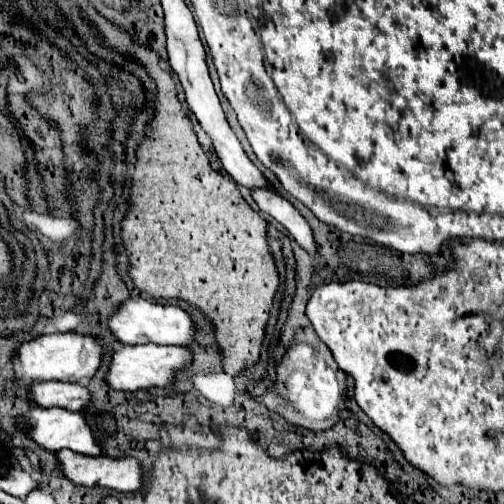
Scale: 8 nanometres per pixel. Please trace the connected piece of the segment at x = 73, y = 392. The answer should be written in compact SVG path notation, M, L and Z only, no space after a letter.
M35 382L27 398L41 408L67 408L71 412L81 410L89 404L89 392L85 384L67 384L67 382Z

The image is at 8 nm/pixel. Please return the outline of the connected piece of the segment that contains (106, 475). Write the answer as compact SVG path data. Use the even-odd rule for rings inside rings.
M59 450L55 454L63 476L73 482L75 486L99 486L99 488L109 488L117 492L135 492L141 488L141 464L135 458L107 458L107 456L79 456L69 450Z

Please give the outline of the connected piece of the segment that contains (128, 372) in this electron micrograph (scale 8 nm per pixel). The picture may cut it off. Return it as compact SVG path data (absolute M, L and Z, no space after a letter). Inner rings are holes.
M143 344L143 346L123 346L111 354L109 370L105 374L105 382L113 390L123 392L135 392L141 388L173 388L173 376L177 370L183 370L191 364L191 352L187 348L179 346L155 346L155 344Z

